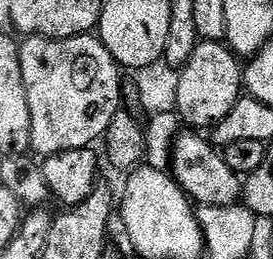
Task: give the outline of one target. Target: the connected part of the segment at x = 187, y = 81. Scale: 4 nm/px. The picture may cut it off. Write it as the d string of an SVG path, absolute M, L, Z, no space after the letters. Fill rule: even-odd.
M198 40L195 51L191 51L191 57L187 59L187 63L179 70L176 77L178 101L175 112L186 126L197 131L208 130L210 127L219 124L223 119L227 119L231 107L235 107L235 103L243 96L242 62L238 60L227 44L219 41Z

